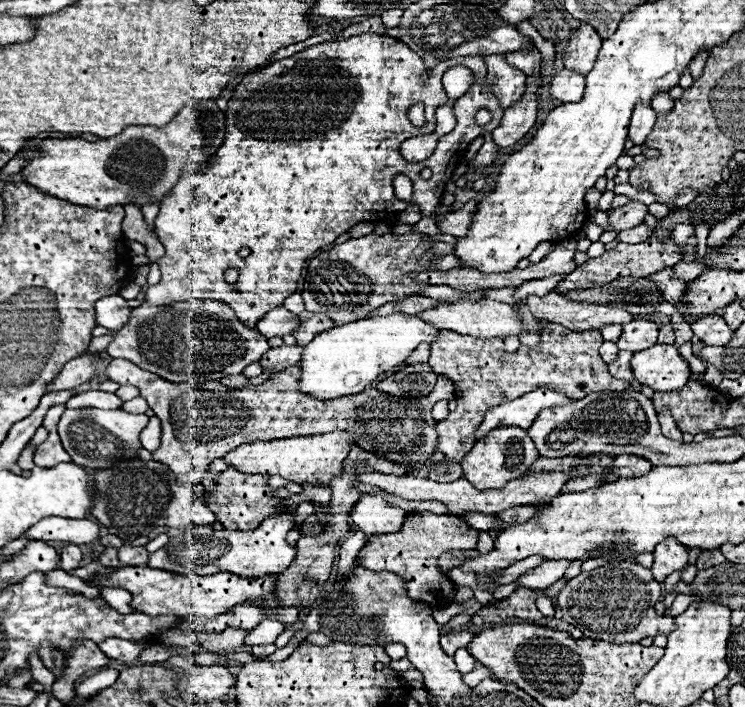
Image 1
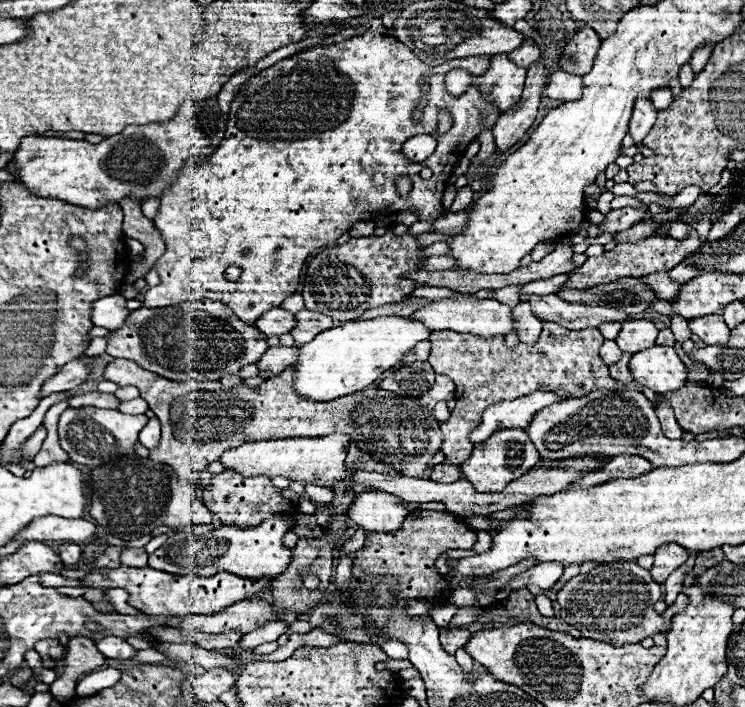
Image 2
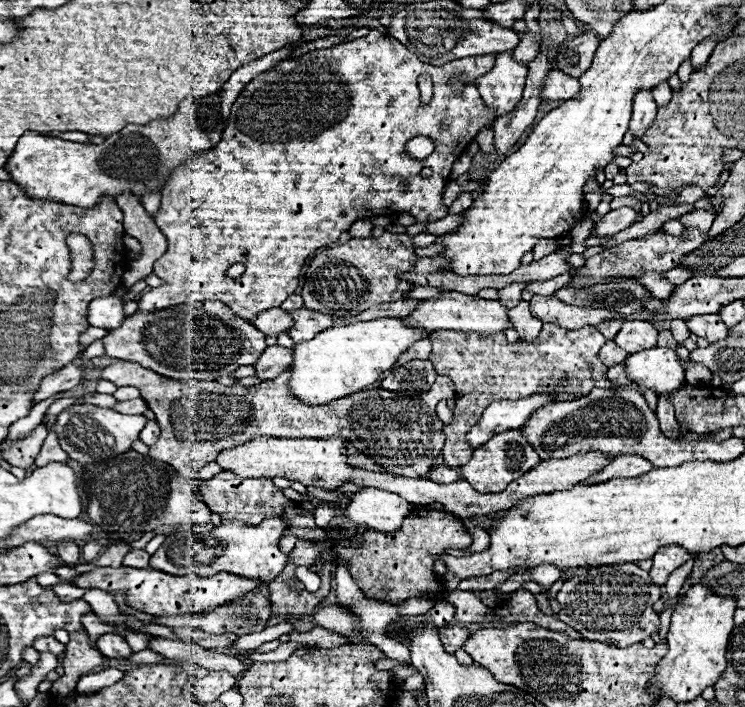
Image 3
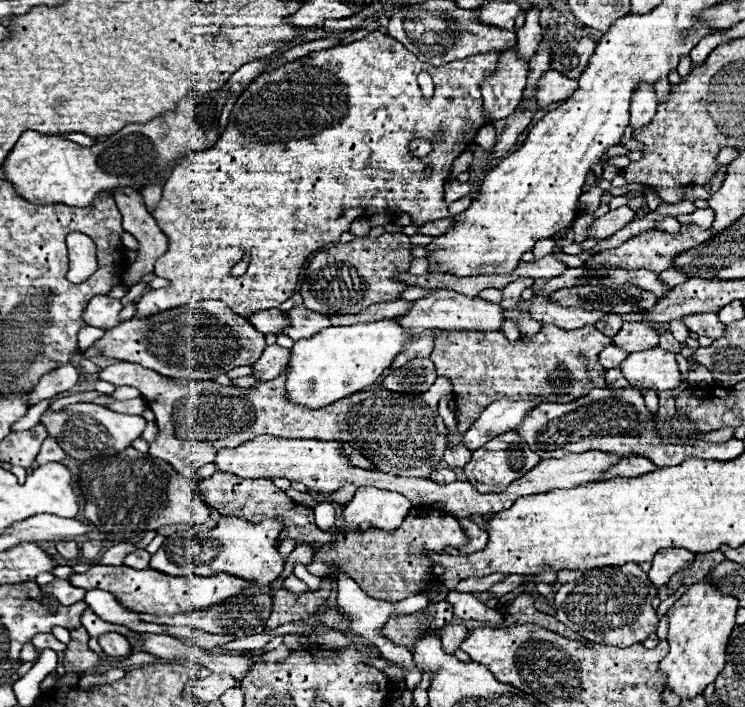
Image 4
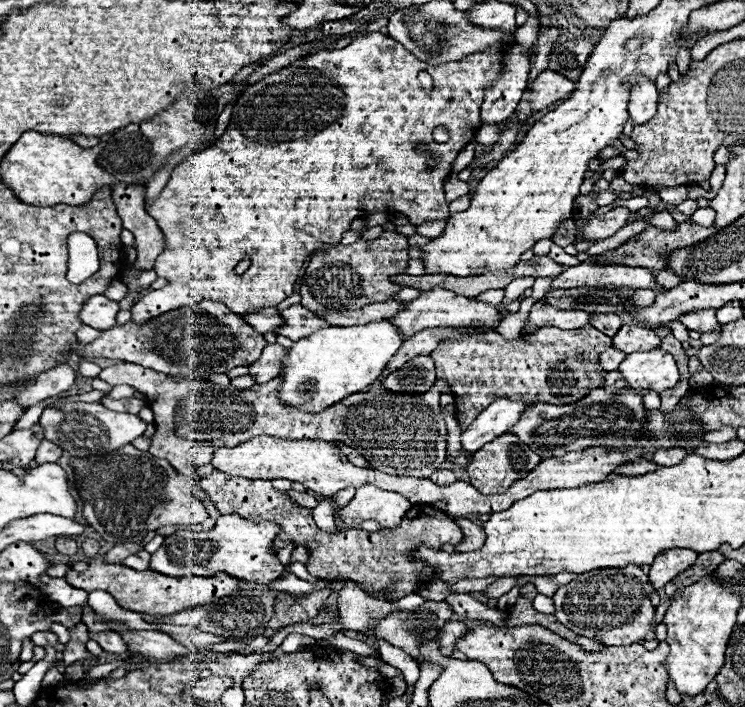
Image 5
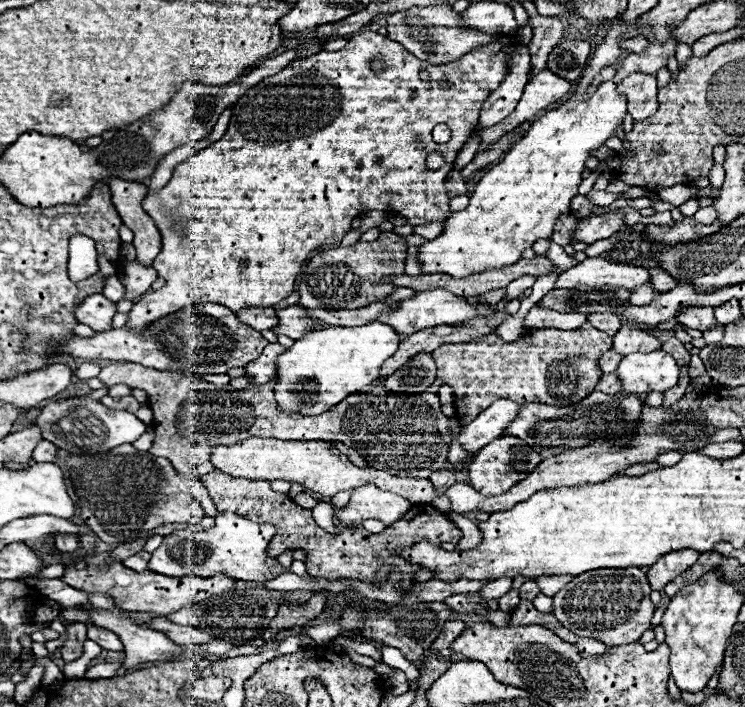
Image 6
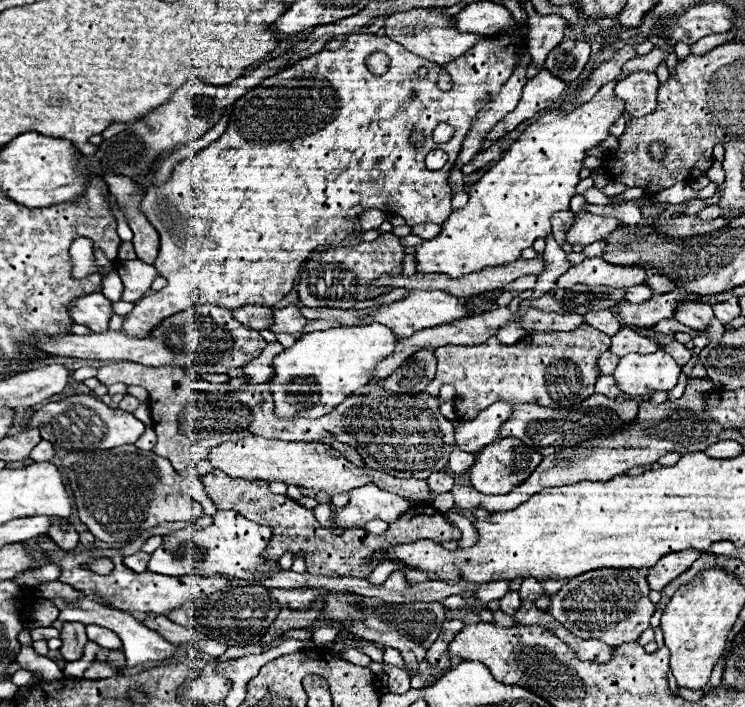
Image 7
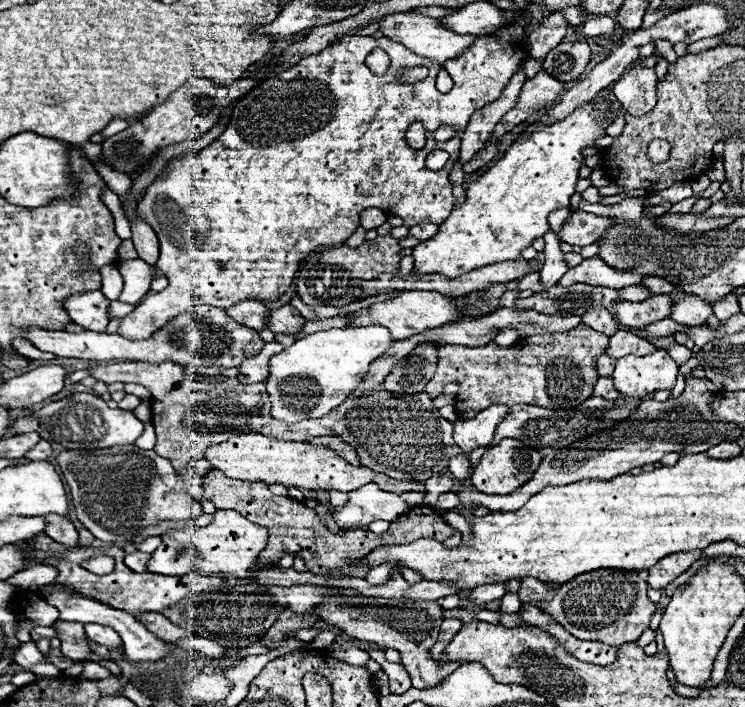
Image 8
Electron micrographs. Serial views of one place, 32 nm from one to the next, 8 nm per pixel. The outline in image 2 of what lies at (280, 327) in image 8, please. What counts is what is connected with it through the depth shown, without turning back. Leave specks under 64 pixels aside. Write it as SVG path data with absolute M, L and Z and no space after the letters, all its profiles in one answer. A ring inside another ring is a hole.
M300 310L294 314L298 320L298 326L290 332L296 340L296 346L306 344L308 340L314 340L314 336L318 332L322 332L324 328L332 328L334 320L330 316L324 316L320 312L312 312L312 310Z

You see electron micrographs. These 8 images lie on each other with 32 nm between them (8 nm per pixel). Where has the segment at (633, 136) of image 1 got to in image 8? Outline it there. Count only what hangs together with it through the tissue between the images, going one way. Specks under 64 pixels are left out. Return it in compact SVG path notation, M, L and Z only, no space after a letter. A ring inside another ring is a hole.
M634 68L612 86L612 92L628 114L644 116L656 106L656 84L658 78L654 70Z

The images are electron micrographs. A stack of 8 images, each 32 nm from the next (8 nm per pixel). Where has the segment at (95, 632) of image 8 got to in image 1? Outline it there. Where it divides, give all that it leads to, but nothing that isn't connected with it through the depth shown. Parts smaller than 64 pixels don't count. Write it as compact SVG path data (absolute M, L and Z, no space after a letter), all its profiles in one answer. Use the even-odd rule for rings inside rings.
M108 638L100 644L100 650L106 654L106 656L112 656L114 660L120 660L120 662L130 662L130 664L136 664L138 662L138 656L142 652L142 646L132 642L132 640L122 640L122 638Z

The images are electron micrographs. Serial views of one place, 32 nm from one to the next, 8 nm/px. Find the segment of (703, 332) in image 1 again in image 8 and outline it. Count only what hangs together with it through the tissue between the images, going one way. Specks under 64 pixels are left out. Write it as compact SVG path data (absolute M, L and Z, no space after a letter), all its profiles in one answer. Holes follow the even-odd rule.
M674 294L674 306L672 306L672 320L684 324L684 326L704 326L708 318L712 316L712 306L692 294Z

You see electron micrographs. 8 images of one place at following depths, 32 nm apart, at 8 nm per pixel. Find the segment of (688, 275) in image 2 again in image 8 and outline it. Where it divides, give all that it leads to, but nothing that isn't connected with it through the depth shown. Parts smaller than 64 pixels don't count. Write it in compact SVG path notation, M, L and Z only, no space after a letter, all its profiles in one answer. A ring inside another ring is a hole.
M646 276L642 280L642 286L646 286L650 290L650 294L670 294L674 290L674 284L670 284L668 280L664 280L660 276Z

